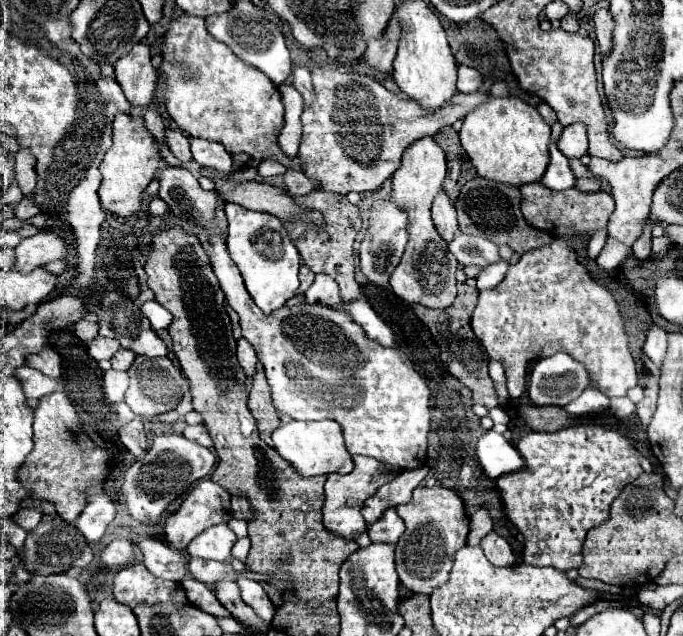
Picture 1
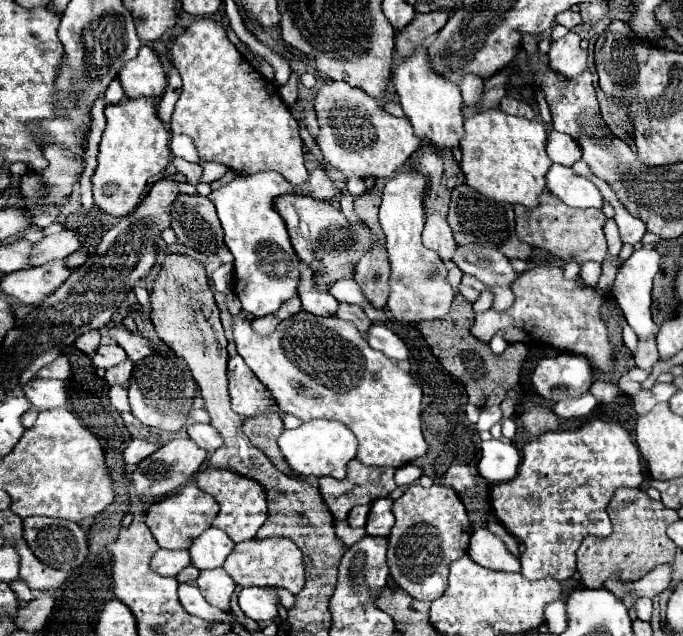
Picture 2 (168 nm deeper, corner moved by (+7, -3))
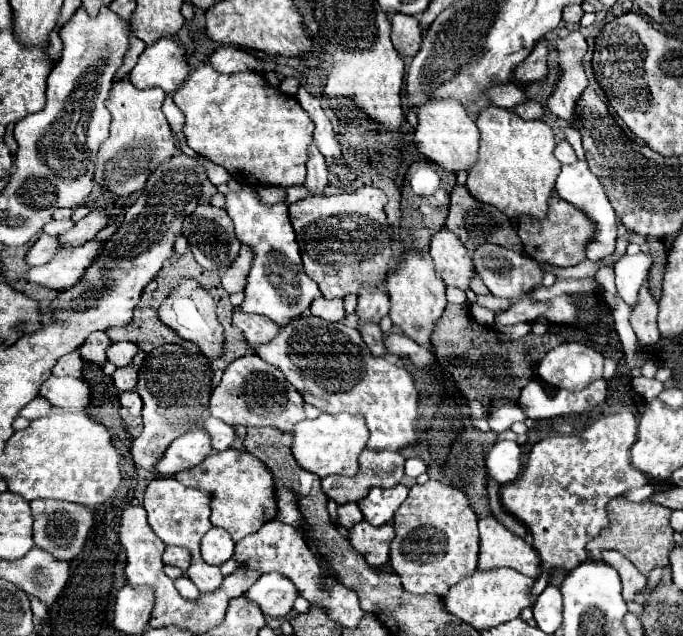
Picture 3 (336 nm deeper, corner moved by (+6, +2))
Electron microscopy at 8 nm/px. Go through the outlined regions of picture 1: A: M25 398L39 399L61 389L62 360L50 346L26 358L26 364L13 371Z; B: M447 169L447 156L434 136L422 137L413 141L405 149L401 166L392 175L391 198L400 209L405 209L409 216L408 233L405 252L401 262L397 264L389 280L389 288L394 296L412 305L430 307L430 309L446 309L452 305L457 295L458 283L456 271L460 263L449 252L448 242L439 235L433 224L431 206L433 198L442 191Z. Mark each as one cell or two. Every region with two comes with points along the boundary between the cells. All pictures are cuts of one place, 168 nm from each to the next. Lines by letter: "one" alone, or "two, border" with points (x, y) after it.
A: two, border (25, 364), (42, 372), (58, 380)
B: one

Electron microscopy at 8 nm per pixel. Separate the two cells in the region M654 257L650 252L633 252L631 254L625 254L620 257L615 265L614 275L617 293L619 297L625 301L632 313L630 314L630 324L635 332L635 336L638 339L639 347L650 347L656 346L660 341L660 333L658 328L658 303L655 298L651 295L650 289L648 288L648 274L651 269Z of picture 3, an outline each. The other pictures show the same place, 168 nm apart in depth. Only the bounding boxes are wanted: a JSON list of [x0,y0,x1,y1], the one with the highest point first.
[[614,252,654,310],[630,282,660,347]]

